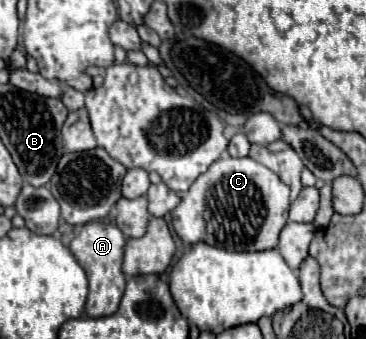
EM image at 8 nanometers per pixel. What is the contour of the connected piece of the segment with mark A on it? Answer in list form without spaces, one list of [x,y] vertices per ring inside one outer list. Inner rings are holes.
[[[107,222],[85,224],[81,228],[79,236],[71,242],[69,248],[89,278],[89,296],[87,296],[87,304],[85,304],[87,316],[111,316],[117,312],[121,296],[125,292],[125,276],[121,272],[125,242],[127,240],[125,240],[123,232],[115,224],[107,224]]]

